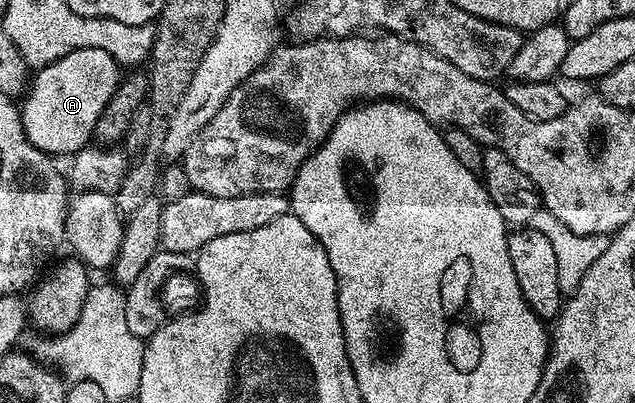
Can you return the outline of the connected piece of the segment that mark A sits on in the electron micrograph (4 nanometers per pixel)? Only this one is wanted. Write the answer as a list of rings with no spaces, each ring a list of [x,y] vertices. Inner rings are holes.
[[[74,49],[74,53],[66,53],[66,57],[39,68],[31,76],[26,94],[19,104],[20,120],[24,126],[26,137],[47,155],[53,157],[75,155],[83,147],[89,146],[90,140],[93,138],[94,125],[98,121],[106,101],[110,101],[121,78],[121,64],[116,63],[114,57],[110,57],[110,53],[106,53],[106,49]]]

